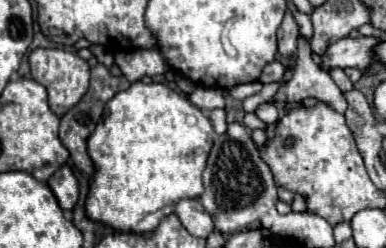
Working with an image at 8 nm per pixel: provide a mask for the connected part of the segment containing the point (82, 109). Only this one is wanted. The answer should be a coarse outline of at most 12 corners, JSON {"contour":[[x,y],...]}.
{"contour":[[92,67],[88,93],[62,117],[72,163],[94,175],[88,137],[104,105],[130,81]]}

